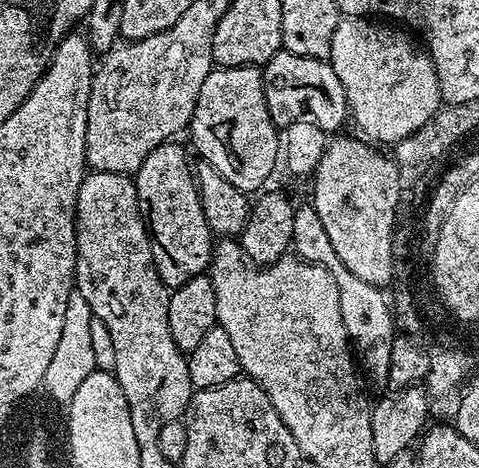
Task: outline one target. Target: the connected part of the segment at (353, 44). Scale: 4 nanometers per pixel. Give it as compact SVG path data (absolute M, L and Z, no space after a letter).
M344 17L334 29L332 38L330 62L334 73L338 73L338 81L342 81L351 122L356 122L365 131L363 134L377 144L395 145L398 141L402 141L402 137L410 137L410 133L426 125L426 121L430 121L430 117L434 117L434 113L442 106L438 77L431 59L428 58L427 50L419 46L416 48L403 35L405 34L403 30L400 32L395 29L400 30L368 17Z

